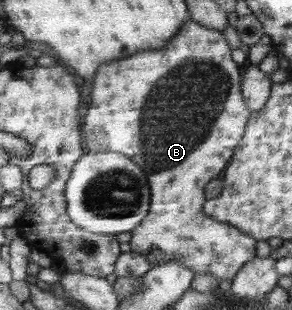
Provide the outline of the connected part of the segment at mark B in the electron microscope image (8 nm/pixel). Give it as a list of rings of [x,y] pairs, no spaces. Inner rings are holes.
[[[188,18],[185,25],[181,27],[179,34],[170,39],[168,47],[162,47],[158,51],[142,51],[140,55],[134,55],[130,59],[120,59],[114,63],[105,63],[98,67],[96,75],[93,77],[93,90],[91,93],[91,105],[84,117],[83,134],[86,135],[86,147],[88,152],[108,152],[114,151],[130,157],[148,175],[151,188],[151,209],[145,221],[132,231],[130,248],[153,261],[153,267],[169,262],[170,260],[180,260],[195,271],[195,275],[208,272],[215,275],[219,281],[228,279],[233,281],[236,274],[256,257],[256,243],[258,240],[252,236],[232,228],[229,224],[220,223],[205,215],[206,189],[214,179],[222,176],[229,167],[236,153],[237,147],[245,137],[247,127],[253,111],[246,106],[246,98],[243,95],[243,78],[245,66],[242,66],[232,59],[232,49],[228,46],[226,37],[222,31],[216,31],[212,27],[206,27],[197,20]]]

